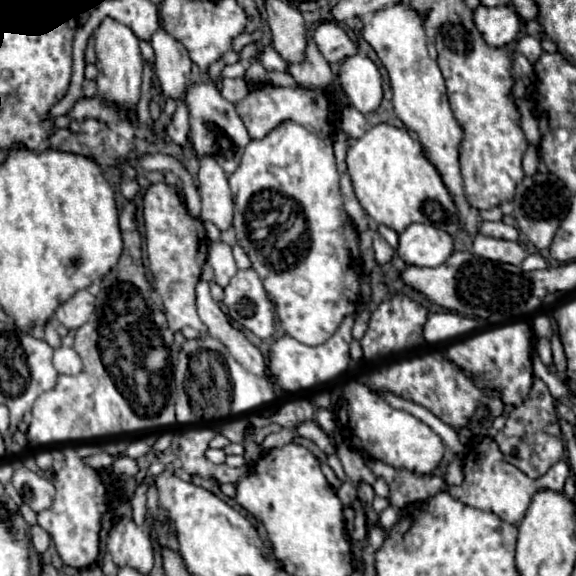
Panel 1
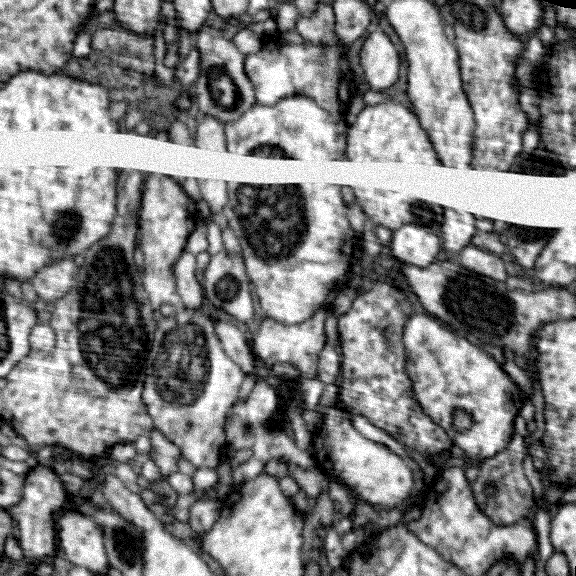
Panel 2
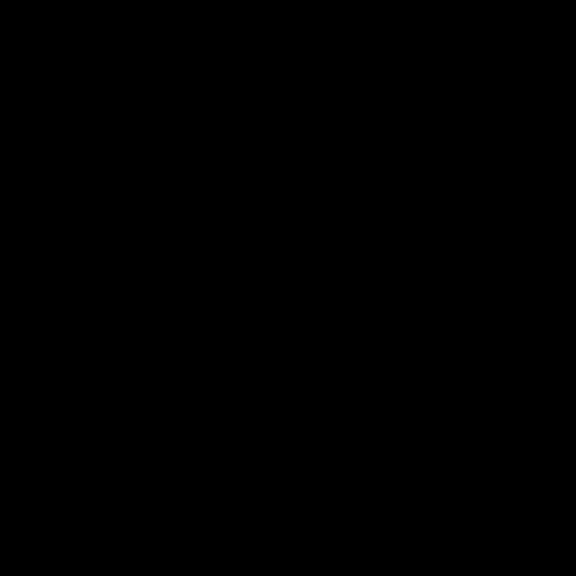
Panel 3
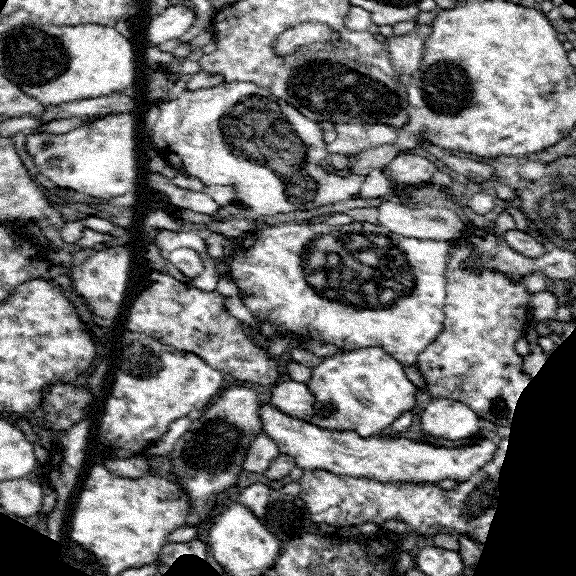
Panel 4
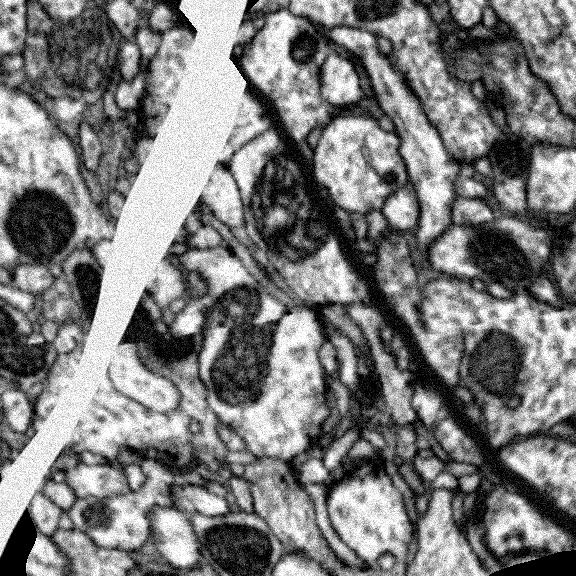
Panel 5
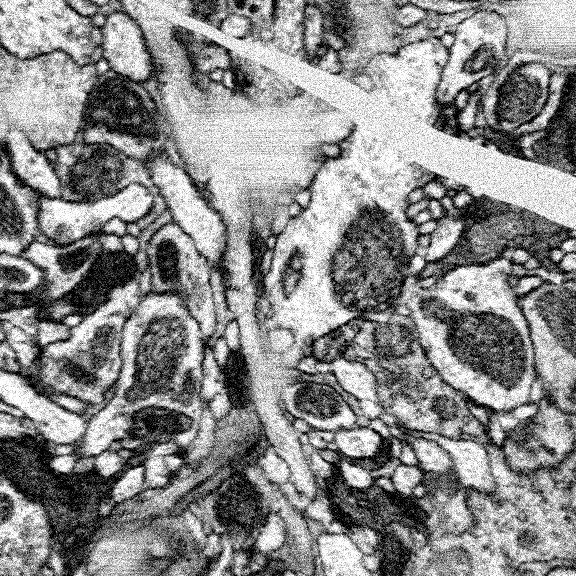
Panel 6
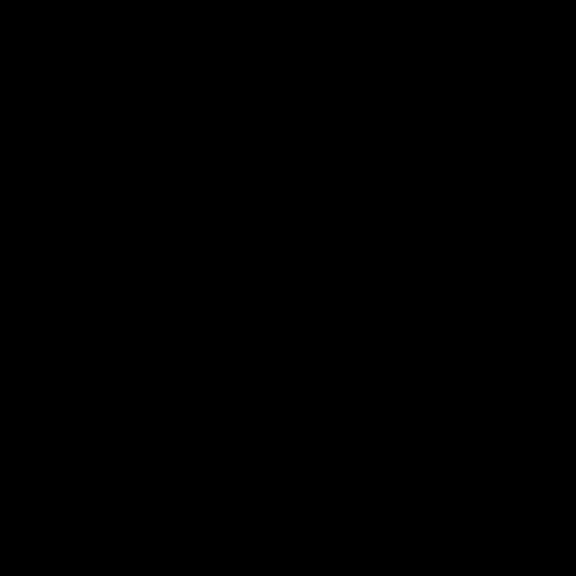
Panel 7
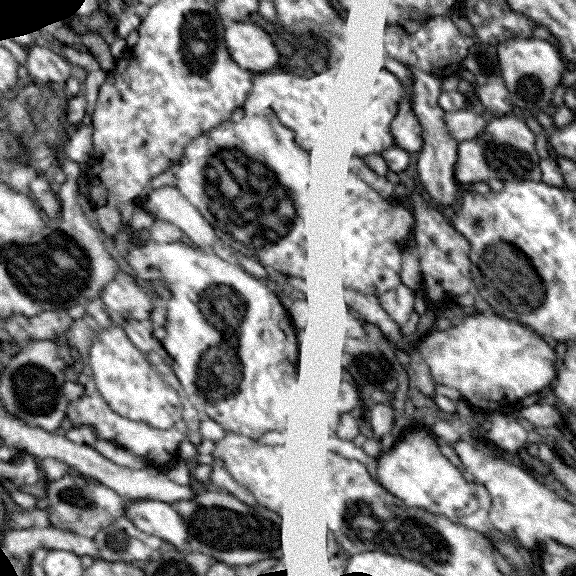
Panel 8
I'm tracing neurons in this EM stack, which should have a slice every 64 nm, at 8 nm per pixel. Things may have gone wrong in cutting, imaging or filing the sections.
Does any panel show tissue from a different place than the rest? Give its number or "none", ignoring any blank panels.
6

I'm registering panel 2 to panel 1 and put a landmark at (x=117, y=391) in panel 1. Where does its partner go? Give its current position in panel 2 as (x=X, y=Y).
(x=91, y=371)

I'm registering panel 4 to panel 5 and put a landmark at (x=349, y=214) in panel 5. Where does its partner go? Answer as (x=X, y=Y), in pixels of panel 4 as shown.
(x=318, y=356)

